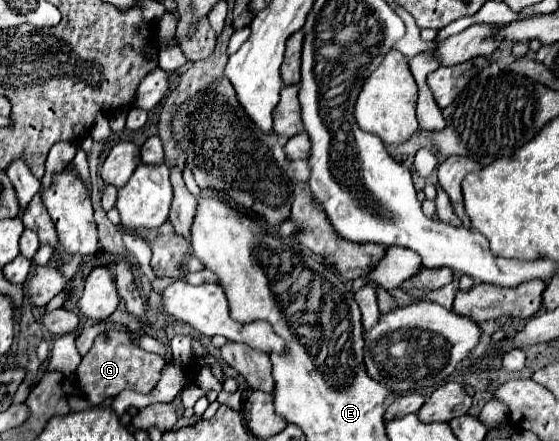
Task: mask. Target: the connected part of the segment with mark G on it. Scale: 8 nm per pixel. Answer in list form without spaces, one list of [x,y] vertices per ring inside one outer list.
[[[107,329],[95,337],[91,351],[81,359],[75,377],[77,377],[77,391],[85,397],[91,405],[103,403],[105,397],[115,397],[123,389],[135,389],[139,393],[151,393],[161,377],[165,367],[165,359],[157,353],[143,351],[139,345],[131,341],[127,331]]]

